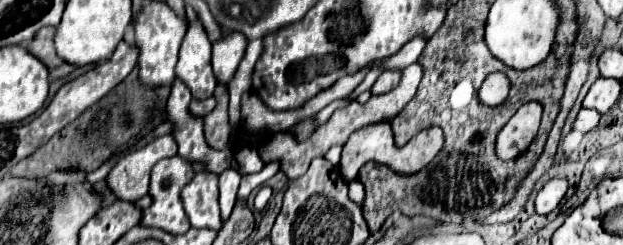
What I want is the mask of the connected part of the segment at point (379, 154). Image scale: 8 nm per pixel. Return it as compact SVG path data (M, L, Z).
M387 122L369 124L369 126L355 130L349 136L349 140L345 142L343 152L341 152L341 160L339 160L339 174L341 174L341 178L345 178L345 182L351 182L351 180L355 180L359 168L367 162L385 164L385 166L393 168L395 174L415 174L421 168L425 168L439 154L441 146L443 146L443 130L439 126L431 126L431 128L421 130L407 144L397 148L393 144L393 132Z

